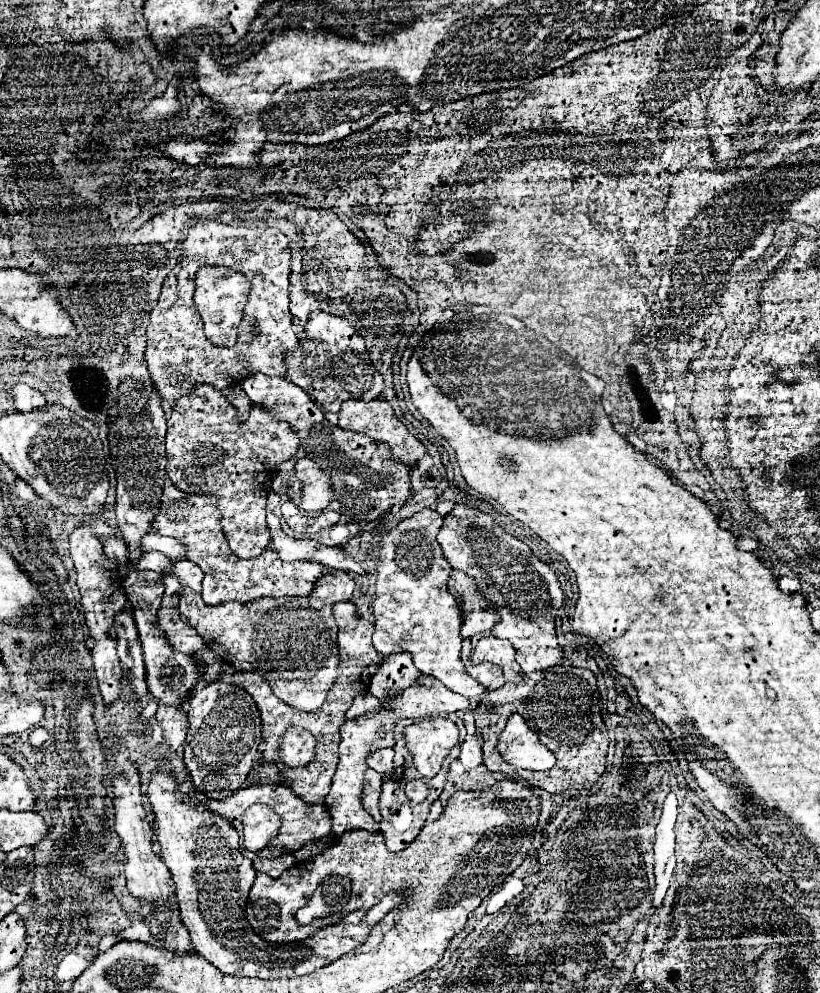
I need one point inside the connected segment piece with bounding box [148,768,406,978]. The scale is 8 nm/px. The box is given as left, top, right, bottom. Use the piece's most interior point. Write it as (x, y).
(211, 894)

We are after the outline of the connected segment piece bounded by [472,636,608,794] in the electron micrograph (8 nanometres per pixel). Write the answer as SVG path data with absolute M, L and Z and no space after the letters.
M482 636L478 644L474 646L472 656L482 656L482 660L488 660L492 664L498 664L504 672L504 686L486 692L478 700L476 708L476 728L482 734L484 740L484 752L488 754L490 748L496 744L498 734L502 732L502 726L506 724L506 718L512 712L518 712L526 718L532 730L538 732L538 738L542 744L546 744L558 758L556 766L548 772L544 772L544 788L550 794L566 792L566 790L590 790L592 782L596 782L602 774L602 752L606 750L608 742L598 740L606 738L600 730L604 730L602 722L602 700L598 696L596 676L590 670L580 670L574 666L552 666L550 670L524 674L514 660L514 648L510 642L500 640L496 636Z

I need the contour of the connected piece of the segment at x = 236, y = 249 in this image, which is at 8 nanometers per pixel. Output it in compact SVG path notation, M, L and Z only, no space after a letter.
M202 220L194 228L190 228L182 244L180 258L180 264L186 262L188 268L196 266L200 270L200 266L211 265L238 270L252 282L252 288L235 346L220 348L204 336L202 316L198 314L192 300L194 274L172 272L176 266L170 266L170 274L166 276L162 294L158 296L158 306L154 306L148 318L144 348L148 372L164 400L172 404L174 398L182 394L186 386L194 386L194 382L206 382L224 390L226 386L238 384L252 374L284 376L284 352L292 350L298 344L298 338L292 330L292 316L288 312L288 238L274 228L238 228L214 220Z

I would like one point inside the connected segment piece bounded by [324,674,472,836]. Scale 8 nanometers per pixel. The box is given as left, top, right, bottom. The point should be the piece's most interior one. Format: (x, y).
(427, 696)

